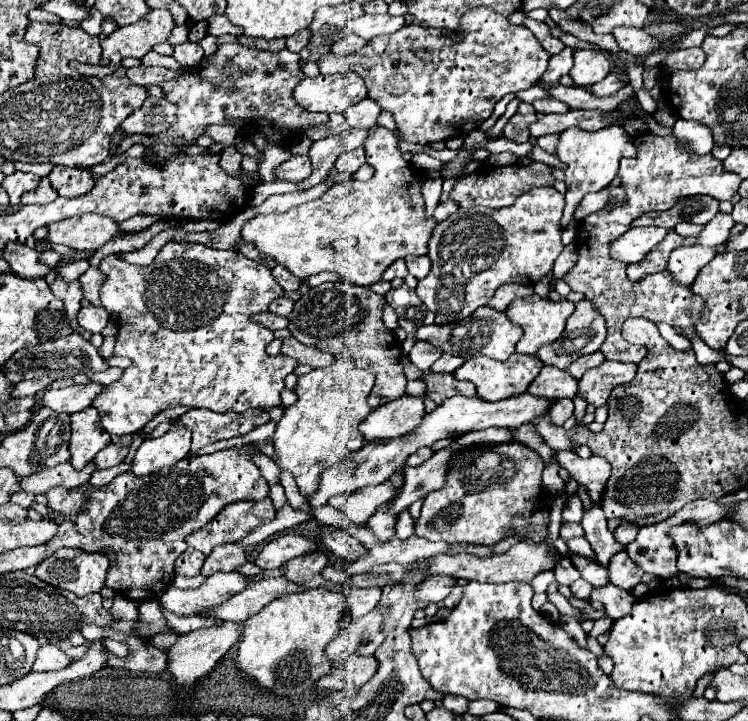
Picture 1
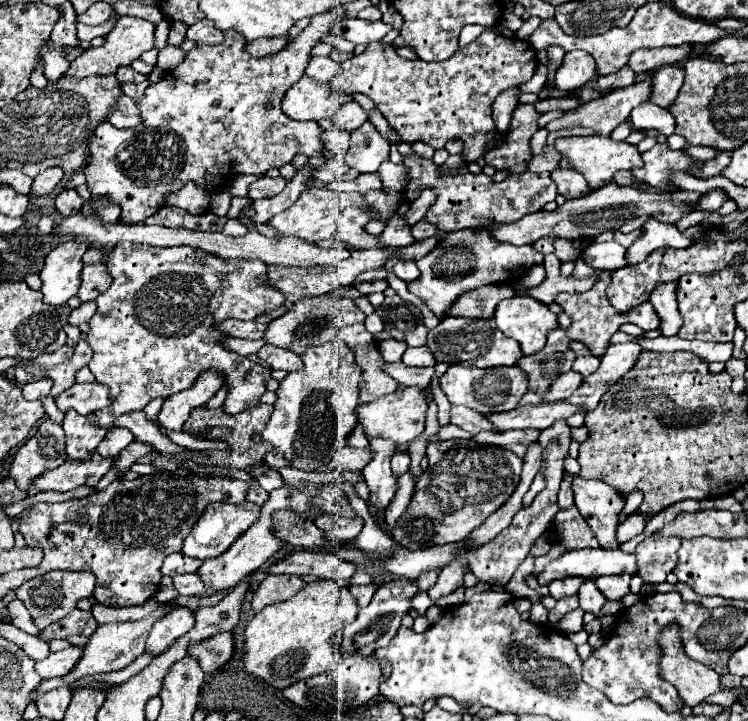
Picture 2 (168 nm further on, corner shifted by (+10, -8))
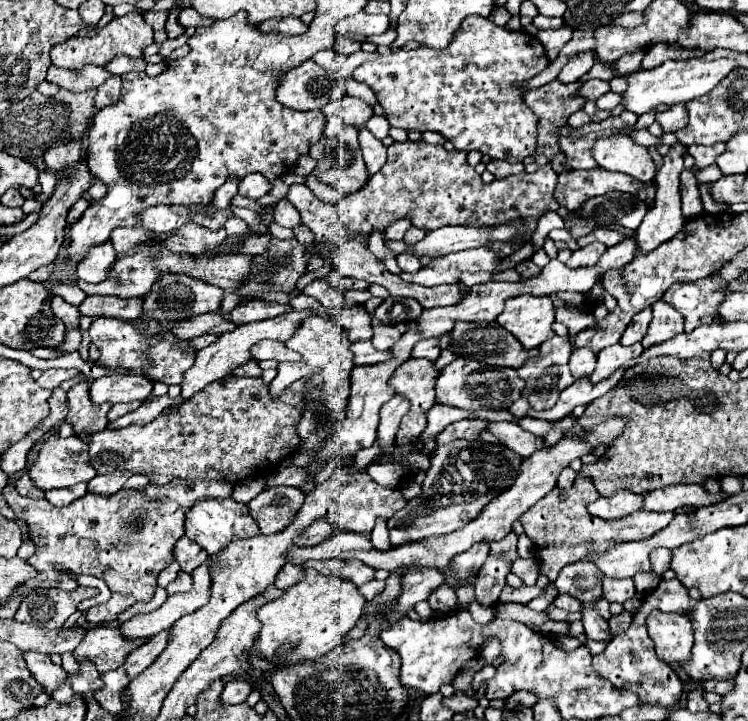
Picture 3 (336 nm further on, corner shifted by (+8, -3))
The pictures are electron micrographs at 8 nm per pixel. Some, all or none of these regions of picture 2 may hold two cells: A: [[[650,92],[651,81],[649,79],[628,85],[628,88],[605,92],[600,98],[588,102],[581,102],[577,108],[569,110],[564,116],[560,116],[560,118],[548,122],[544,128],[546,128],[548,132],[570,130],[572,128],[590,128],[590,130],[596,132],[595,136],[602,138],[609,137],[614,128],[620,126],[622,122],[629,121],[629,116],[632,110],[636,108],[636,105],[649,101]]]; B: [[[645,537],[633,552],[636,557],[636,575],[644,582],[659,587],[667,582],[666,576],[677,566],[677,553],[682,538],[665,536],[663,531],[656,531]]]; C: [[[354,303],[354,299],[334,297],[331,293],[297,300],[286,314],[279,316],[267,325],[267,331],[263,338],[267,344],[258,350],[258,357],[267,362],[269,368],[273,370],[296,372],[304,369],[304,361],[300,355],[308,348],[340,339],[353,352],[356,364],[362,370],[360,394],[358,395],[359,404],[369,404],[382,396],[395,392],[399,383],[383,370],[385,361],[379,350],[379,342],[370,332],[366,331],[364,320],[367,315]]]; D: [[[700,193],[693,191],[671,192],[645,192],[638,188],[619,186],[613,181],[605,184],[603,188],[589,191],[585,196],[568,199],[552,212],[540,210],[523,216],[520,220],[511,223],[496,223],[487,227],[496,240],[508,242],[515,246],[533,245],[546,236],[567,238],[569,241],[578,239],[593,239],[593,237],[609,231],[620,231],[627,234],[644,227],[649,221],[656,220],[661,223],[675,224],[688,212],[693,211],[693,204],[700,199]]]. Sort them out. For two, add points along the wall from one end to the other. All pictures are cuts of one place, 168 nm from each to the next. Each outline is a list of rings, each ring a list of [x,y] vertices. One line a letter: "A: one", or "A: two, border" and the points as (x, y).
A: one
B: one
C: two, border (267, 343), (285, 347), (299, 355)
D: one

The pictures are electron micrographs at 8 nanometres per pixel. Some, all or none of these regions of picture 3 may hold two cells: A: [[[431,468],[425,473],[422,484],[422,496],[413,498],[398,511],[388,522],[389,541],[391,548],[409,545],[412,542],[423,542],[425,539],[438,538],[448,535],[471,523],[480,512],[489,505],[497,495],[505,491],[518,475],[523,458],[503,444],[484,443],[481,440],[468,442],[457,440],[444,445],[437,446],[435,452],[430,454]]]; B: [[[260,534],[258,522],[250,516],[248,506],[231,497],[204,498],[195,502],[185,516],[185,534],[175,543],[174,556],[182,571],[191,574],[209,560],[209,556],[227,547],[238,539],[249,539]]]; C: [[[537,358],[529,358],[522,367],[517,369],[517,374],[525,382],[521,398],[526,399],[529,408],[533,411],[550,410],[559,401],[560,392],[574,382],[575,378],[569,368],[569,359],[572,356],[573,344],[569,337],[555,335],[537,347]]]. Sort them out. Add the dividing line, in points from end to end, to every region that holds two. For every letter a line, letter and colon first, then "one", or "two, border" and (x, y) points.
A: one
B: two, border (185, 533), (197, 543), (208, 556)
C: one

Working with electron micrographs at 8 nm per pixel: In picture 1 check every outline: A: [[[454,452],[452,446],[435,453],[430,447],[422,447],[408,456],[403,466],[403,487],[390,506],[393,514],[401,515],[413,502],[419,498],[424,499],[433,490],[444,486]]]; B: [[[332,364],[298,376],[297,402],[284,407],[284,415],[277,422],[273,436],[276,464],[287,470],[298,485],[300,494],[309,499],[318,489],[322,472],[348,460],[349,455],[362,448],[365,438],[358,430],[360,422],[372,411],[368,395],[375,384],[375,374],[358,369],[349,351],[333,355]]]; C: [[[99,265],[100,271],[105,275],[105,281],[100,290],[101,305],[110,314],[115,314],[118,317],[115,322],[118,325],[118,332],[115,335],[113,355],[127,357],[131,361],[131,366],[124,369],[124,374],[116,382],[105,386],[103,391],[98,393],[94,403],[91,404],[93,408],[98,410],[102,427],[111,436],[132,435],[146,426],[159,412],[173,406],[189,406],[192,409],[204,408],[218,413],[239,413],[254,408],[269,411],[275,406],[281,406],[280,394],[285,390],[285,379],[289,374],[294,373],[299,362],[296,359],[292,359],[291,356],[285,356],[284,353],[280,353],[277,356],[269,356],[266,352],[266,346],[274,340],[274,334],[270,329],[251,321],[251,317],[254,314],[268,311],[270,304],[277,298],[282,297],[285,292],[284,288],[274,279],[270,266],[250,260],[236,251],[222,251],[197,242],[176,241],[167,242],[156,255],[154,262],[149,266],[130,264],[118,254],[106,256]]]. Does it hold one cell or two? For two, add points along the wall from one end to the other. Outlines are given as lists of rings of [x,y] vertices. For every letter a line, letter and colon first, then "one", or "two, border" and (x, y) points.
A: two, border (433, 455), (415, 466), (405, 465)
B: one
C: one

